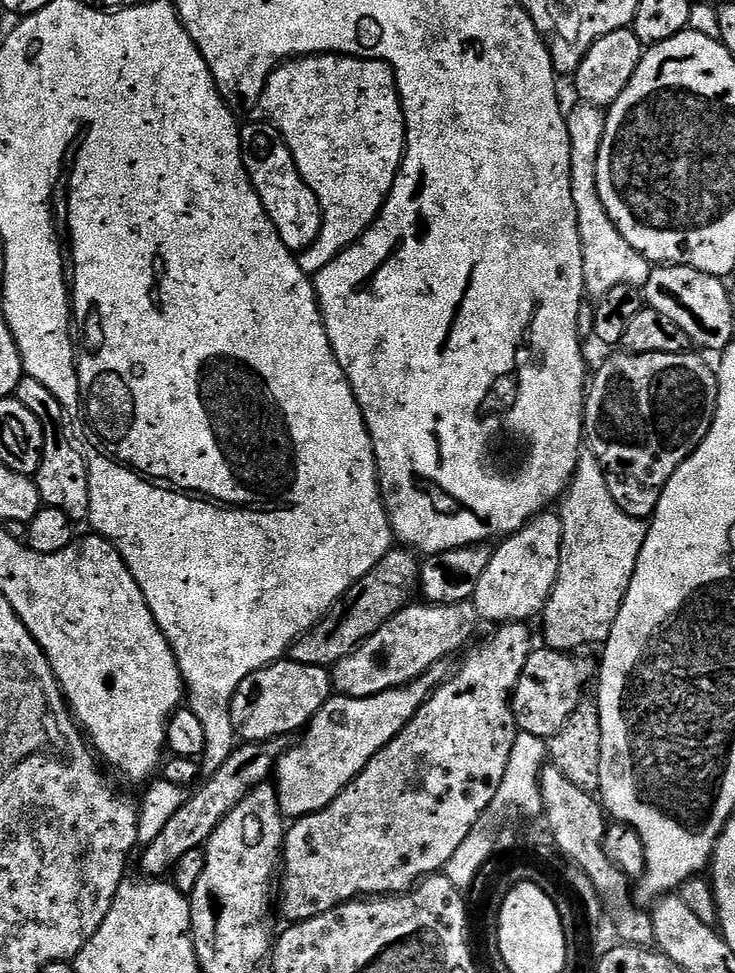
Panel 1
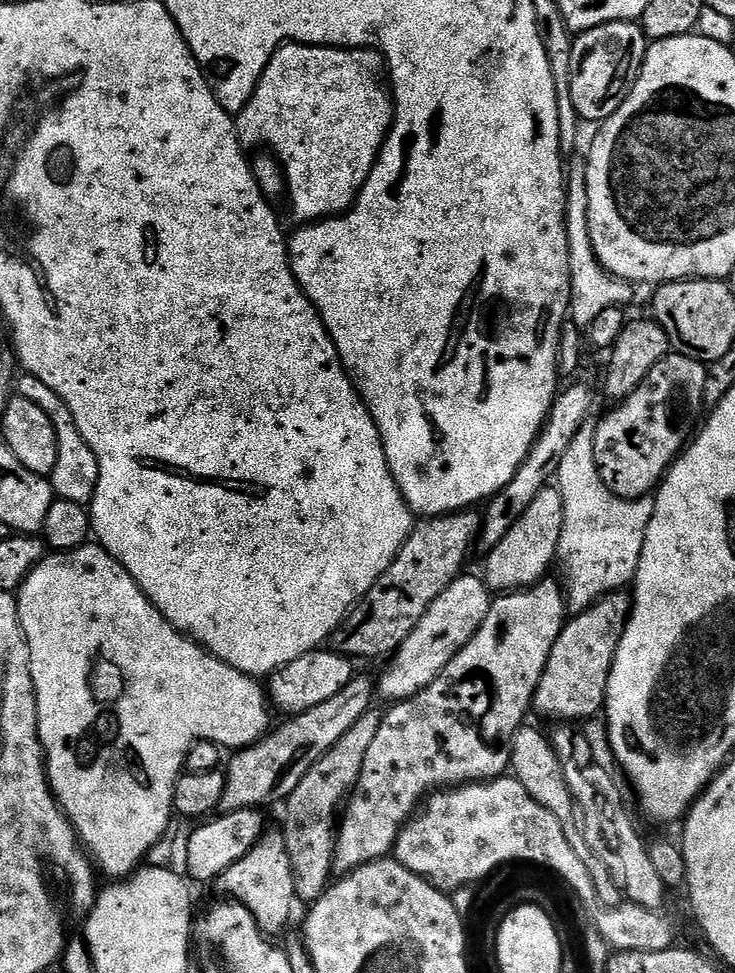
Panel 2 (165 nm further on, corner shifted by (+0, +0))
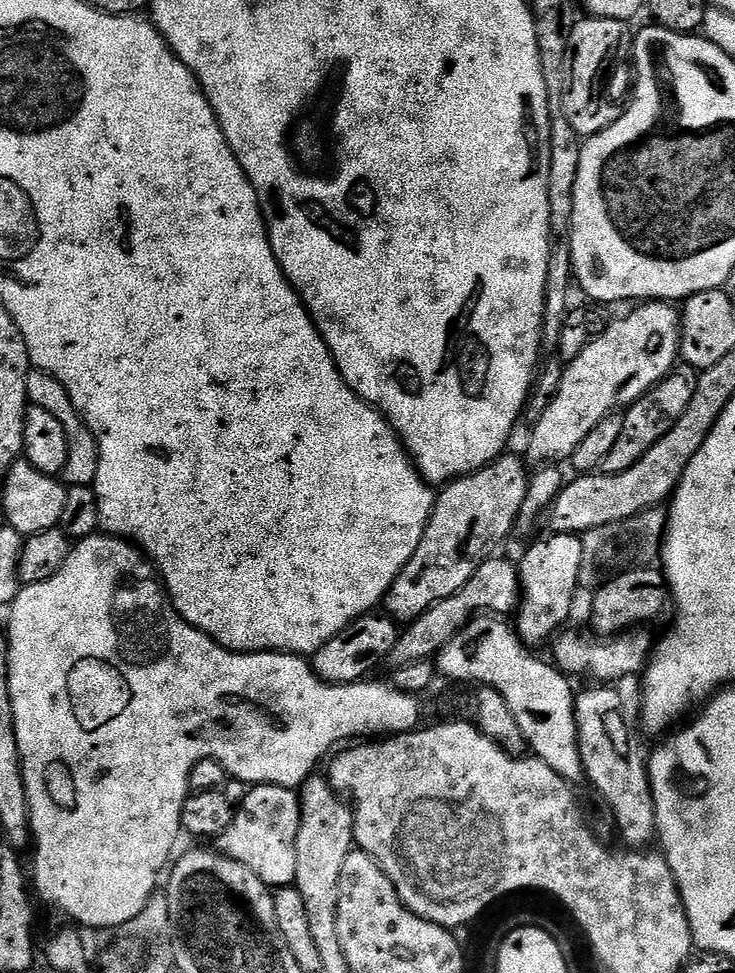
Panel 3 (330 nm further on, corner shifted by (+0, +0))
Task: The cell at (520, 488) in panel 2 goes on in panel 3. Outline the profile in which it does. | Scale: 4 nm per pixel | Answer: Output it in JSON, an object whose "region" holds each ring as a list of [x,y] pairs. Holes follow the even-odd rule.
{"region":[[[644,302],[633,312],[625,314],[621,320],[613,319],[605,332],[594,338],[578,354],[578,358],[567,361],[562,374],[562,386],[558,386],[558,394],[554,394],[554,402],[546,406],[546,414],[538,418],[536,424],[531,425],[532,437],[528,440],[528,456],[526,460],[532,466],[548,466],[553,462],[564,462],[572,457],[574,450],[606,418],[611,412],[617,411],[621,406],[630,406],[636,400],[641,400],[660,379],[667,376],[673,368],[677,367],[680,355],[680,313],[679,307],[668,302]]]}

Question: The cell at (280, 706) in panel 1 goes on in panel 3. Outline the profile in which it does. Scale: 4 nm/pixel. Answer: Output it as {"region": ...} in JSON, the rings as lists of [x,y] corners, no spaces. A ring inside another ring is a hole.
{"region":[[[369,614],[359,616],[355,624],[347,624],[326,646],[322,646],[311,657],[312,669],[319,674],[327,684],[355,684],[367,677],[381,663],[387,661],[394,650],[396,639],[400,637],[401,629],[397,621],[387,614]]]}

